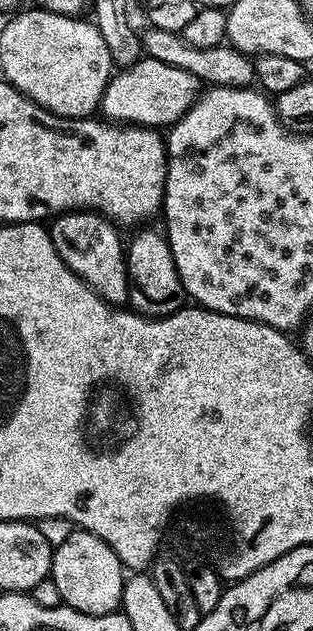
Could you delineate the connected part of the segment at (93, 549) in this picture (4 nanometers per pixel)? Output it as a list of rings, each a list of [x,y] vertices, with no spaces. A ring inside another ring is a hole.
[[[72,529],[69,537],[52,550],[49,577],[53,585],[57,585],[65,607],[86,615],[113,615],[122,608],[124,565],[117,553],[113,553],[113,549],[93,533]]]

